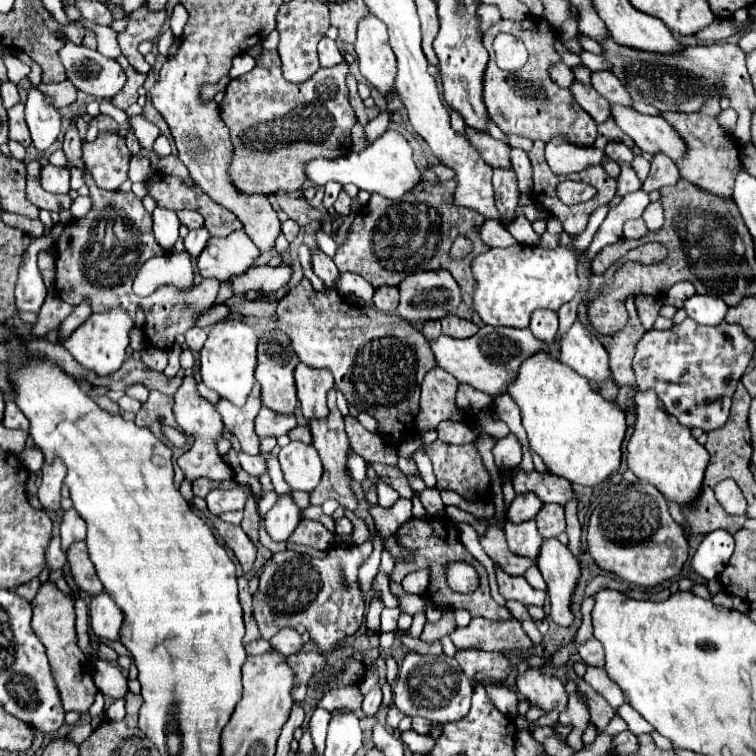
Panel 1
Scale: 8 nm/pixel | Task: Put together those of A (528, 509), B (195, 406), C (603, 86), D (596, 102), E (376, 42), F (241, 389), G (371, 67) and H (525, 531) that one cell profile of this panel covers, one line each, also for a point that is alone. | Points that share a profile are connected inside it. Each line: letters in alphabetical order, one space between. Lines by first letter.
A
B
C
D
E G
F
H

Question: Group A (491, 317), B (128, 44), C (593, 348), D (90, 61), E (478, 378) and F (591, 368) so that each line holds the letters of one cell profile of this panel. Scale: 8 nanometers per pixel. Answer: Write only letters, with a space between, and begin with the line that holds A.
A
B
C F
D
E

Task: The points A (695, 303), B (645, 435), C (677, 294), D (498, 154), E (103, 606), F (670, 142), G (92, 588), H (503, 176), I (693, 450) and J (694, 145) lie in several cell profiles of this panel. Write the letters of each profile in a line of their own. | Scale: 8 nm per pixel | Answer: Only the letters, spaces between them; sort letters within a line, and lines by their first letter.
A
B I
C
D
E
F
G
H
J

